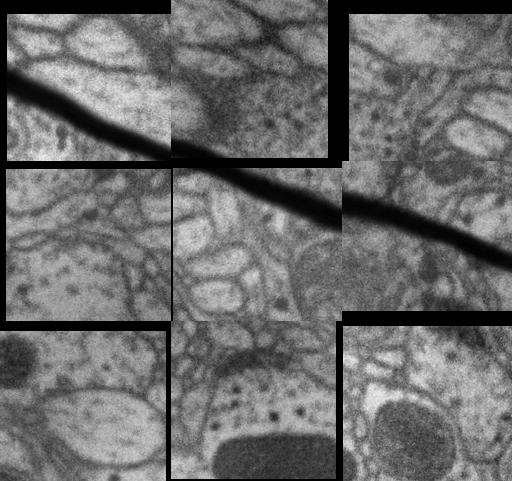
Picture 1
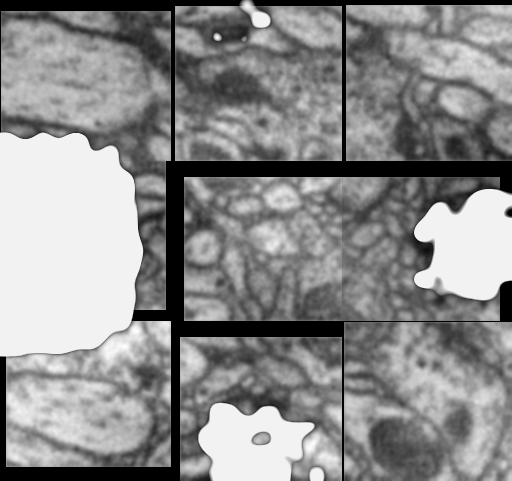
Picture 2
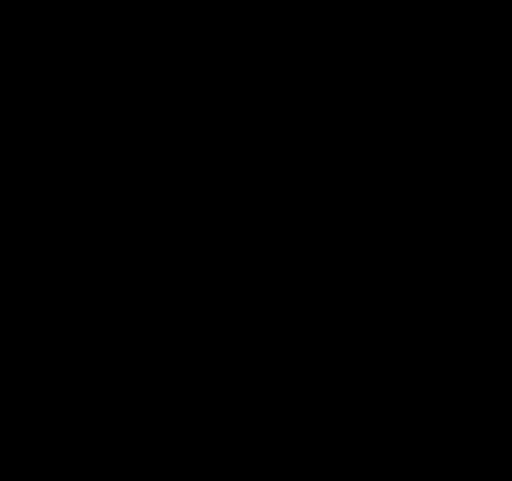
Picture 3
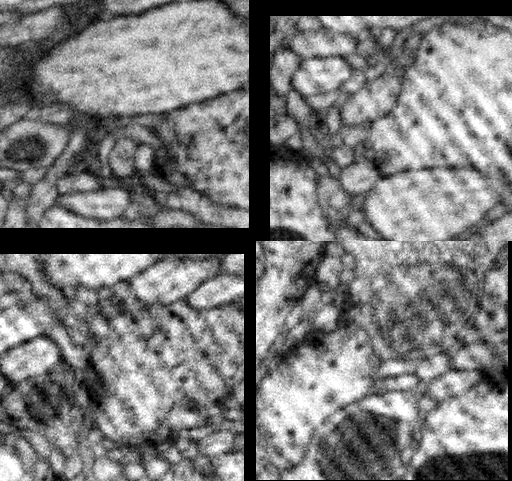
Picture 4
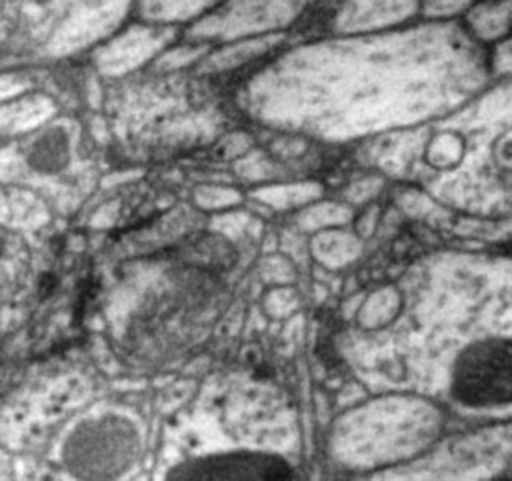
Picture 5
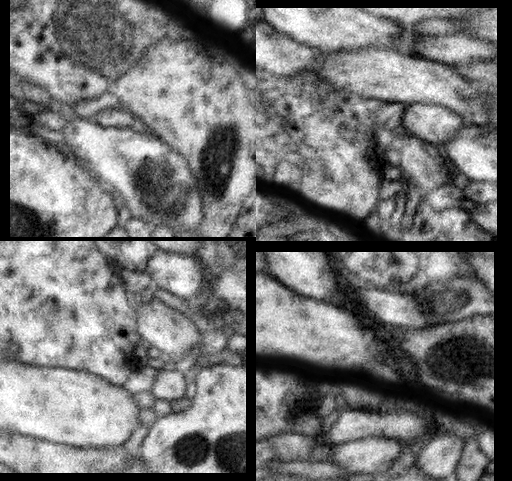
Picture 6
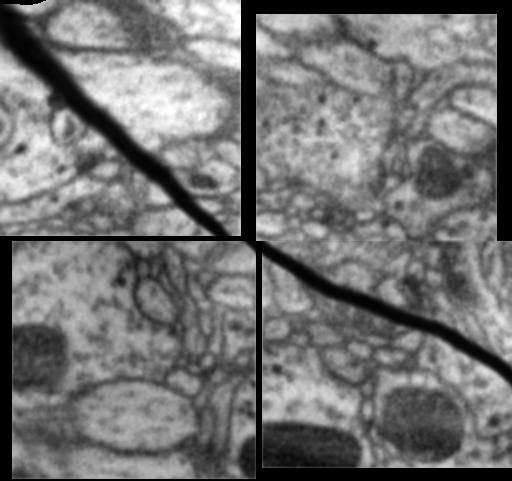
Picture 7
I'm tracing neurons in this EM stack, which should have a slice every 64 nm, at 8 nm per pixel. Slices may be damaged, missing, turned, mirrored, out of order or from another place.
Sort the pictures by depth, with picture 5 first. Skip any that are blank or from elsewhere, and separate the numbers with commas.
5, 7, 1, 4, 2, 6

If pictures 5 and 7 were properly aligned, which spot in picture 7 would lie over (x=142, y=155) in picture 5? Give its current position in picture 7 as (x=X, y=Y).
(x=343, y=182)

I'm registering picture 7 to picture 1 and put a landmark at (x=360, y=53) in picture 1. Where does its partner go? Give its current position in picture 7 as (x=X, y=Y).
(x=339, y=44)

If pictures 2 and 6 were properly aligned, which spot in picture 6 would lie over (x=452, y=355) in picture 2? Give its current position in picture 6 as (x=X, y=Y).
(x=214, y=80)

